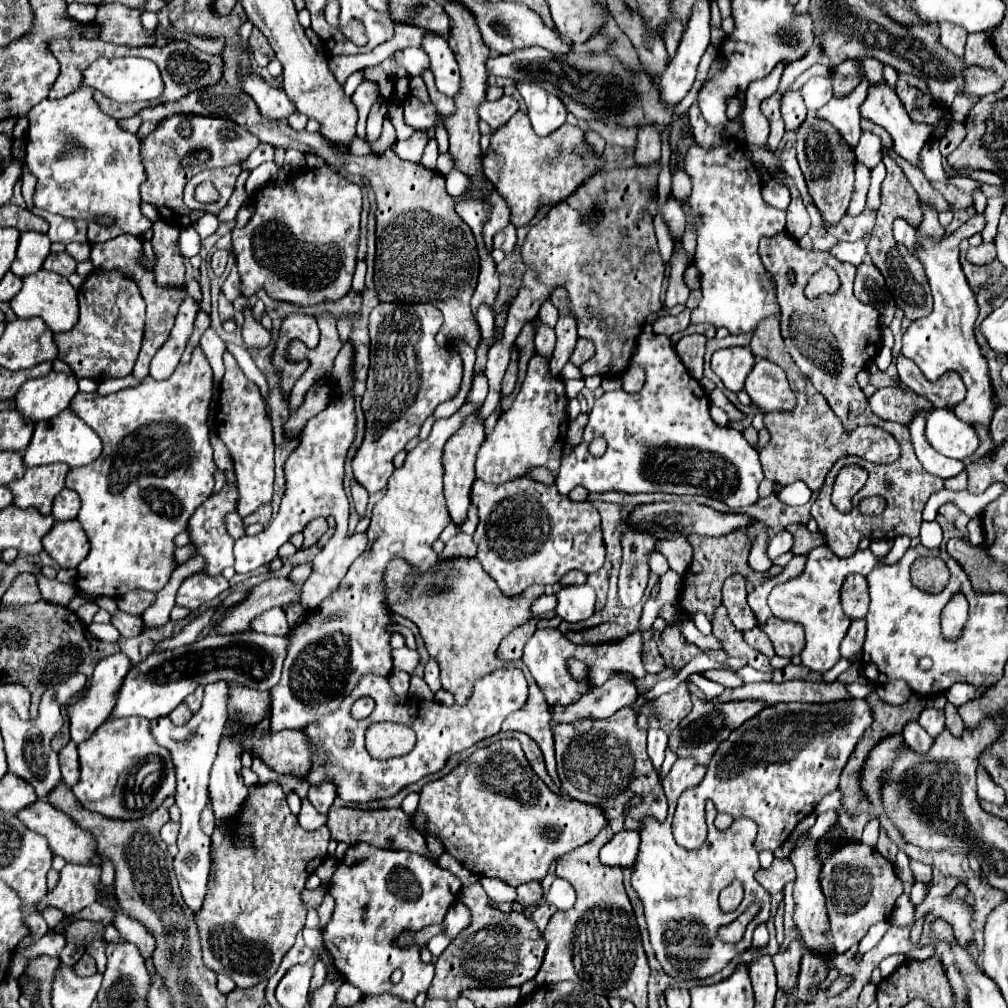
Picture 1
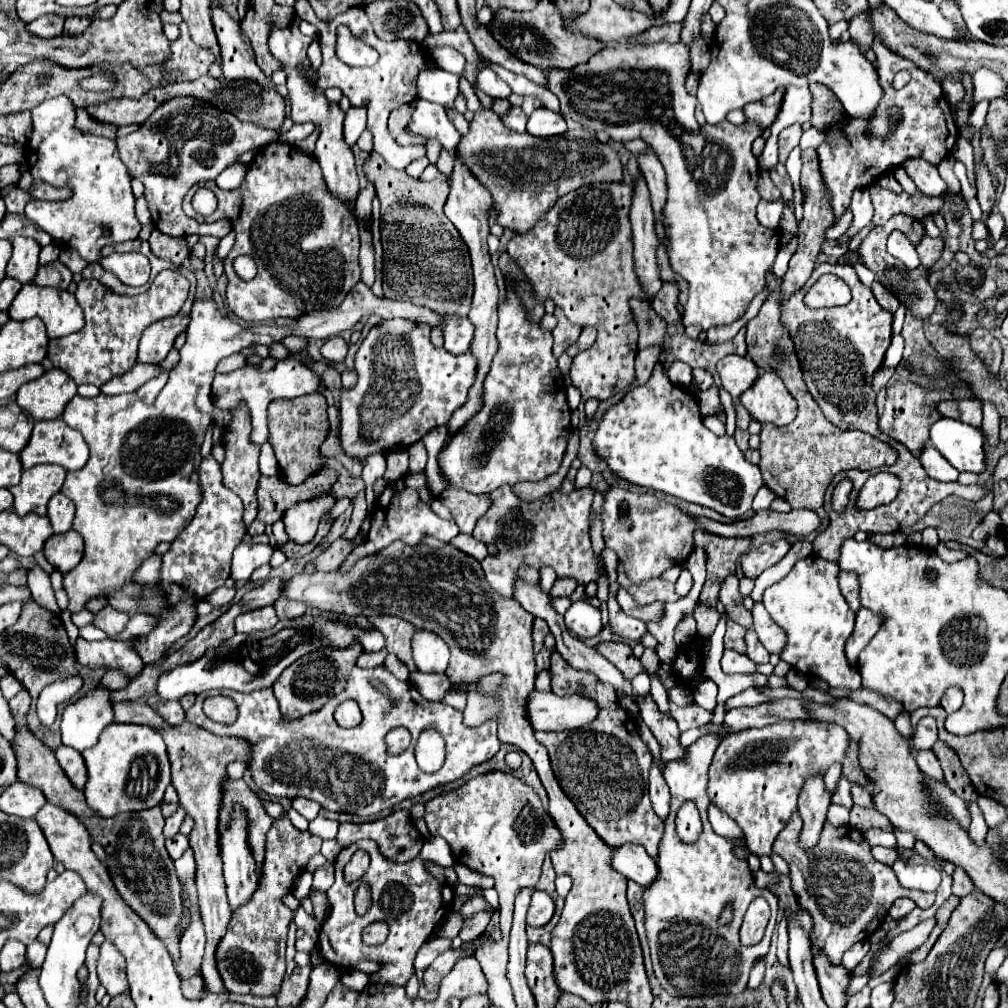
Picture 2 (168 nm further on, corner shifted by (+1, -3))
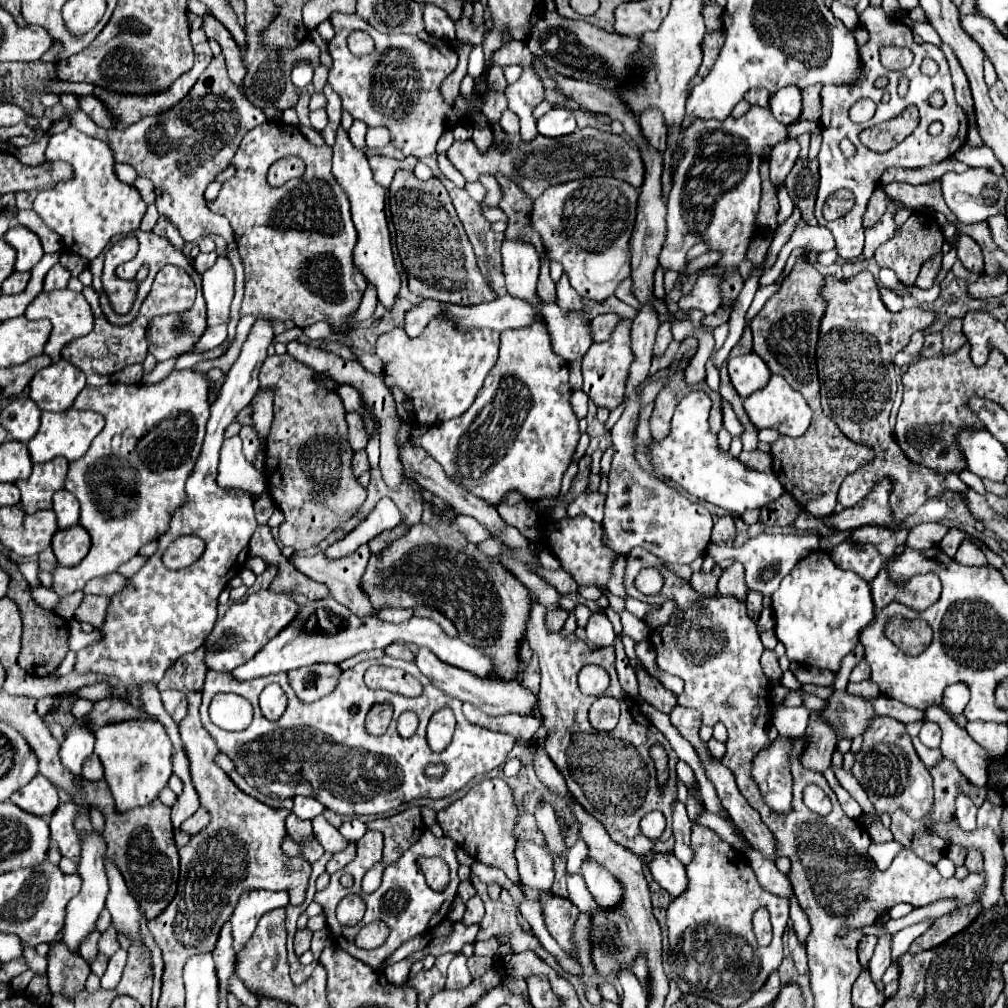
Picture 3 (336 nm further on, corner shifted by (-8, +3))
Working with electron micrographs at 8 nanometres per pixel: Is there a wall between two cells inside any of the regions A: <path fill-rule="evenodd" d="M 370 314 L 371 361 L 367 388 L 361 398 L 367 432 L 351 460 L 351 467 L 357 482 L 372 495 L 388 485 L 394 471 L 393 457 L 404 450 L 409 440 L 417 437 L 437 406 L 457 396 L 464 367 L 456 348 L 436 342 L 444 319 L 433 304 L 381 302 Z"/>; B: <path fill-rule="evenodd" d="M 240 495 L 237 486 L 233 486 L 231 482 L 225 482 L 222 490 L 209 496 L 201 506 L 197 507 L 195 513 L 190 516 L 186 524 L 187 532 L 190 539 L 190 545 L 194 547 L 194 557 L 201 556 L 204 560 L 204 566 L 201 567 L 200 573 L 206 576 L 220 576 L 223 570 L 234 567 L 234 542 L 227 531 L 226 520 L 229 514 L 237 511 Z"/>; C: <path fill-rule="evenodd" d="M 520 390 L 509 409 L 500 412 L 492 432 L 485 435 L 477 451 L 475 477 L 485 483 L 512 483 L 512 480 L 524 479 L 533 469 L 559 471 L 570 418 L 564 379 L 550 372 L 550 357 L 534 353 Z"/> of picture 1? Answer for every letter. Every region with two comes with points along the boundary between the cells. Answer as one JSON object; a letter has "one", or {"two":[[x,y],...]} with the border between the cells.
{"A":"one","B":"one","C":"one"}

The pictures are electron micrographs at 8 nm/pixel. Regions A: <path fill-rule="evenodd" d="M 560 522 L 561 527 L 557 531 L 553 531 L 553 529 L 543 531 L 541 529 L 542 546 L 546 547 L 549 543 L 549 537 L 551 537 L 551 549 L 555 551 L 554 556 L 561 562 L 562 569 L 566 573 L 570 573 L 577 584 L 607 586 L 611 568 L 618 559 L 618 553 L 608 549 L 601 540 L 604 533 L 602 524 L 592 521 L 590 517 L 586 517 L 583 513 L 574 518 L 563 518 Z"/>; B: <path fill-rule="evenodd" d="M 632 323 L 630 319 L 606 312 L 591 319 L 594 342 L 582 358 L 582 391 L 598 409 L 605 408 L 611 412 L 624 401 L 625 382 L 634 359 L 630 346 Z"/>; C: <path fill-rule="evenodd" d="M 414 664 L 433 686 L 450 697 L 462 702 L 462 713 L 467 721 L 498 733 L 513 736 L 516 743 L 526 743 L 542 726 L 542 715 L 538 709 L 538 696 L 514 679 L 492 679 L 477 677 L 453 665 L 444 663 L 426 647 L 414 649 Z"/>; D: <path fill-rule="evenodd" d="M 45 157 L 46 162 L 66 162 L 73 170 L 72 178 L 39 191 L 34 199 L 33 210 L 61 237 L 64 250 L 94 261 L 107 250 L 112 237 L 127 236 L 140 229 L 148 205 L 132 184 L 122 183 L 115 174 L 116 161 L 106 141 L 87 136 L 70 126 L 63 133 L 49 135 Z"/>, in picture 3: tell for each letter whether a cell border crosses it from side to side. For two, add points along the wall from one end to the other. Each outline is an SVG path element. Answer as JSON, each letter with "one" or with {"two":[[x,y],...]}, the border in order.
{"A":"one","B":{"two":[[622,318],[612,330],[610,337],[603,341],[594,342]]},"C":{"two":[[462,703],[474,704],[480,710],[490,715],[511,712],[526,713],[536,707]]},"D":"one"}

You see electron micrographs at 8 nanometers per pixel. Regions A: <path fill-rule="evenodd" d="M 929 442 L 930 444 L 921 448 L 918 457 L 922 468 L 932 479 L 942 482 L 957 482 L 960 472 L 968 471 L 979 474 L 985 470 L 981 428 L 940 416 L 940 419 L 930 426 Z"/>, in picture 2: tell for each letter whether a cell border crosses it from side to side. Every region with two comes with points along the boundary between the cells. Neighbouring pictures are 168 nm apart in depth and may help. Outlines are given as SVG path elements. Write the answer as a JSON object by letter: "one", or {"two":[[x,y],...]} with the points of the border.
{"A":{"two":[[929,444],[944,457],[959,472]]}}

